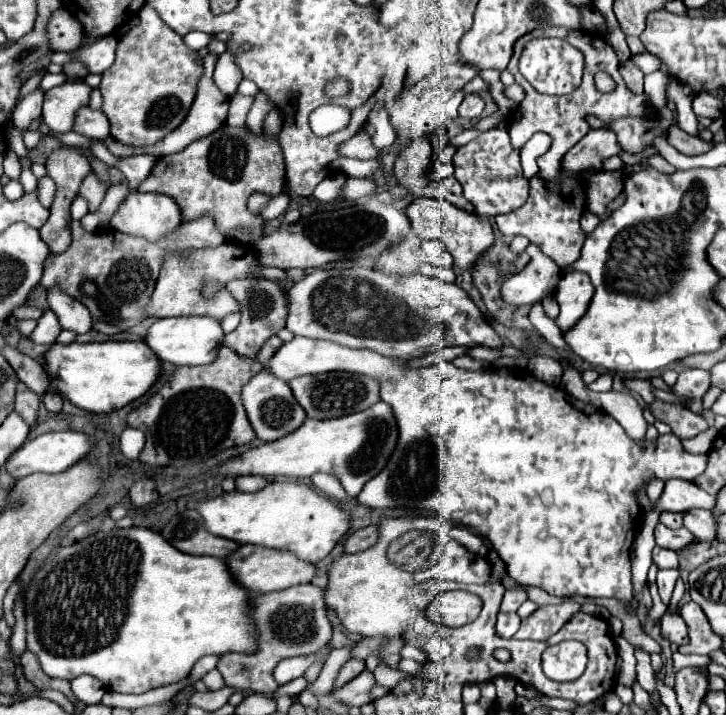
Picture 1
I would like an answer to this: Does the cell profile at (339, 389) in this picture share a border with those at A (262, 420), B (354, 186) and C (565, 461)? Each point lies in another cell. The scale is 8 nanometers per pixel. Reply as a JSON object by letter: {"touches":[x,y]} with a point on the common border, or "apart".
{"A":{"touches":[297,400]},"B":"apart","C":{"touches":[346,372]}}

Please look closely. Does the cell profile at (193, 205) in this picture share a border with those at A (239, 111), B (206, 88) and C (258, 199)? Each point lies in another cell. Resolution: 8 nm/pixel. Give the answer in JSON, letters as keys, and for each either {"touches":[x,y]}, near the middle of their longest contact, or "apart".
{"A":{"touches":[234,126]},"B":{"touches":[192,142]},"C":{"touches":[249,197]}}

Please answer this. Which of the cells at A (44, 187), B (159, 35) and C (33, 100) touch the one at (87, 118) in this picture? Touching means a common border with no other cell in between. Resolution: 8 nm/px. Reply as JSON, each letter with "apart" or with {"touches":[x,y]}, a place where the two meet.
{"A":"apart","B":{"touches":[107,120]},"C":"apart"}

